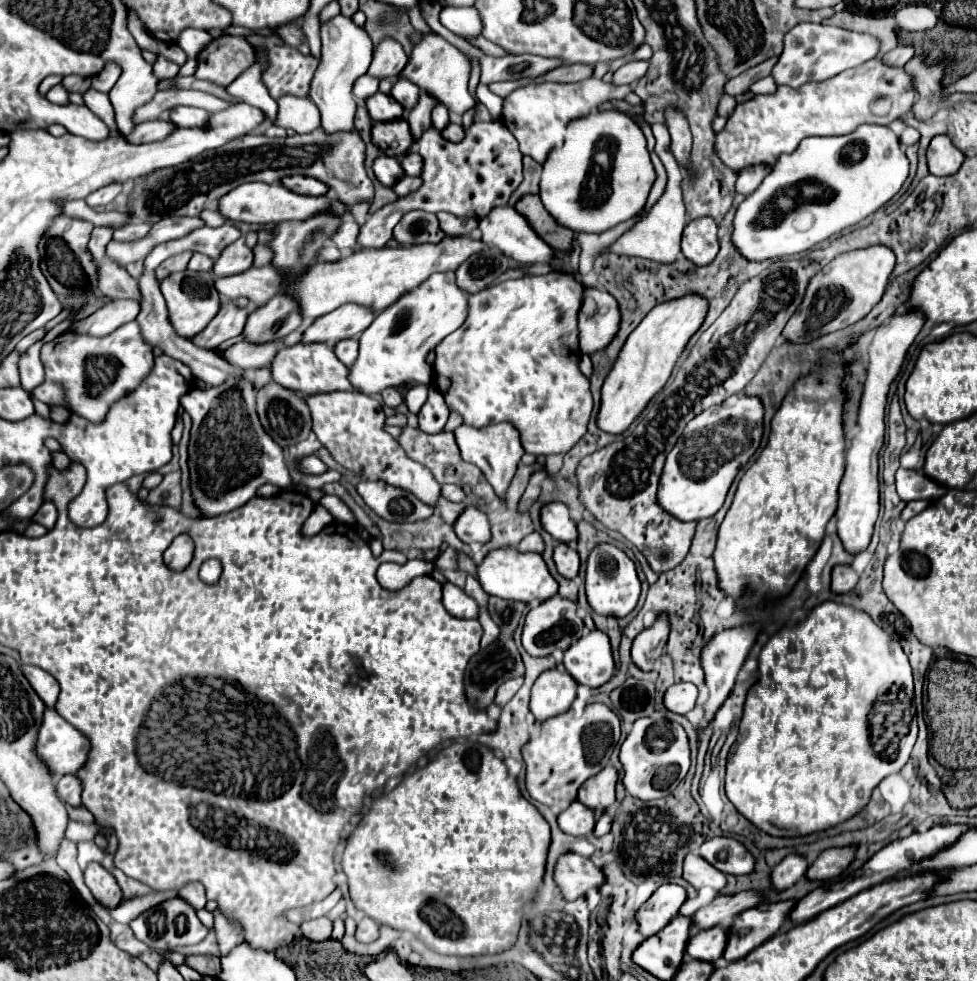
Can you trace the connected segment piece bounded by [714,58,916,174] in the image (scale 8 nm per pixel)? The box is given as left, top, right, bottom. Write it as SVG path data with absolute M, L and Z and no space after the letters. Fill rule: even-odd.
M874 58L824 82L802 84L800 88L778 86L774 94L754 96L738 104L724 130L716 134L714 150L736 174L754 164L774 166L782 154L792 154L806 136L842 136L854 132L860 124L890 124L908 112L914 100L916 92L904 68L884 66ZM884 94L890 94L892 110L886 116L876 116L870 110L870 102Z

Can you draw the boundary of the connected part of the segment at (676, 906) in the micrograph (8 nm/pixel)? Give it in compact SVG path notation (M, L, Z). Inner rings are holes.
M678 884L660 886L652 894L652 898L638 910L640 932L646 938L660 932L678 914L684 902L686 902L686 890L682 886Z

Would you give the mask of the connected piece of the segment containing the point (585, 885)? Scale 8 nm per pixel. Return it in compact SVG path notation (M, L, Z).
M564 854L556 864L554 878L566 900L586 896L590 888L600 888L606 882L604 870L580 854Z

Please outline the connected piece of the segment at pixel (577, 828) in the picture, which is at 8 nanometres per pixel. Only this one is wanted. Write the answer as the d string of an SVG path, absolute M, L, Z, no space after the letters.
M576 800L570 804L570 808L566 808L558 816L558 824L560 824L562 832L566 832L570 836L586 836L588 832L594 830L596 814L592 808L584 806L582 802Z

